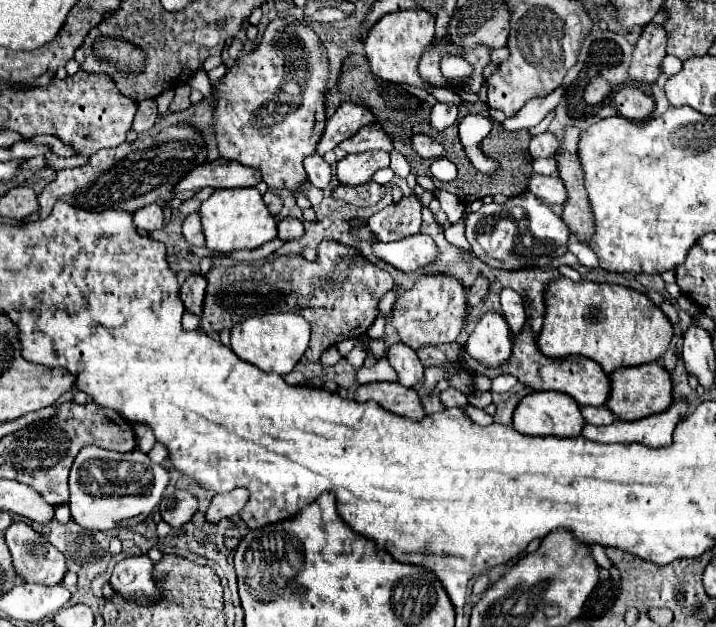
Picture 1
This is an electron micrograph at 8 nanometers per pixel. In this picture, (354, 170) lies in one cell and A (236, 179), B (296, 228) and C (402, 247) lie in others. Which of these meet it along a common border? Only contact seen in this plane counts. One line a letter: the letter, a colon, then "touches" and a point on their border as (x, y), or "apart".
A: apart
B: apart
C: apart

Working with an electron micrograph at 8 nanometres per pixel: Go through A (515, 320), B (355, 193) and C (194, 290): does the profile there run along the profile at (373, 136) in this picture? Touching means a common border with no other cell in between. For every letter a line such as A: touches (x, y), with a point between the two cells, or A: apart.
A: apart
B: apart
C: apart

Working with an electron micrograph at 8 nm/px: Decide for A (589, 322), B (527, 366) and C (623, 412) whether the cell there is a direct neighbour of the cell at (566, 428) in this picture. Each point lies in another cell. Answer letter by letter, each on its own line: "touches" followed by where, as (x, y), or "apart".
A: apart
B: touches (561, 391)
C: apart

